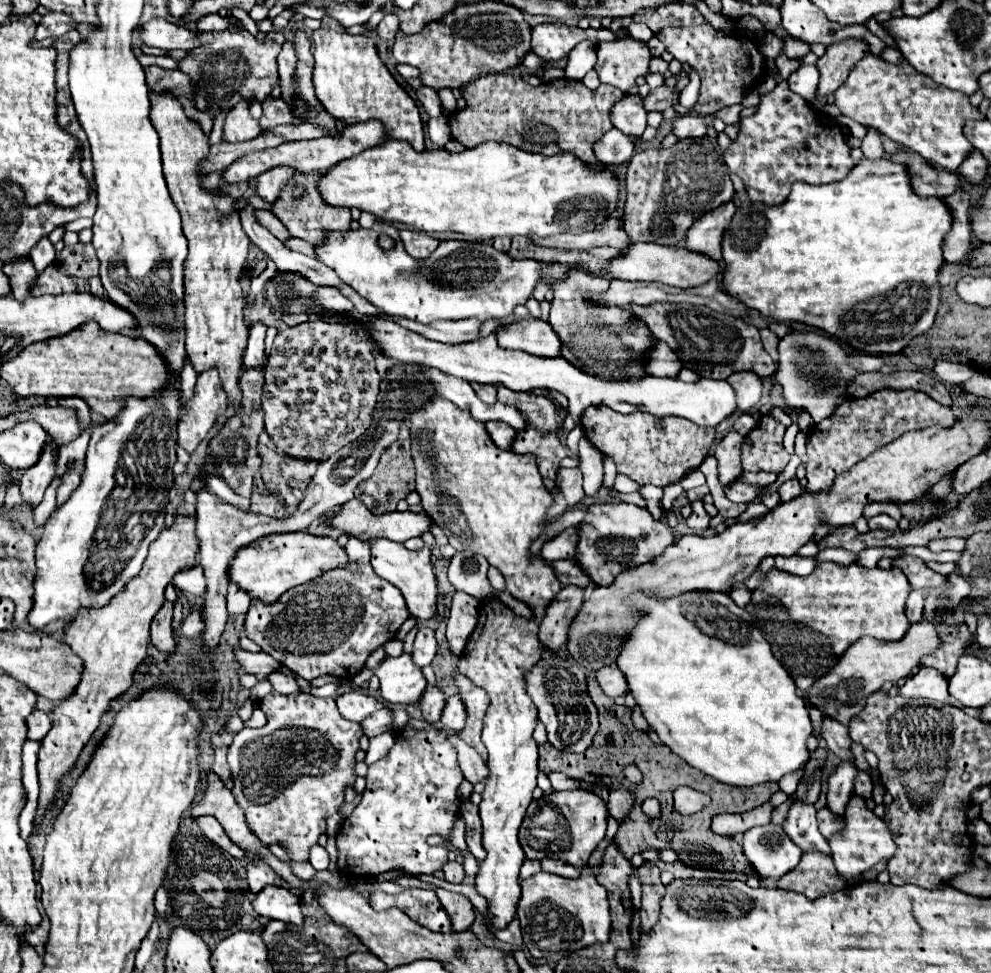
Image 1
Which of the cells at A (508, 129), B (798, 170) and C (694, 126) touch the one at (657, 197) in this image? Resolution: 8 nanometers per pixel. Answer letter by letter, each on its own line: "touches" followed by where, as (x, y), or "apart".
A: apart
B: touches (725, 163)
C: touches (692, 138)

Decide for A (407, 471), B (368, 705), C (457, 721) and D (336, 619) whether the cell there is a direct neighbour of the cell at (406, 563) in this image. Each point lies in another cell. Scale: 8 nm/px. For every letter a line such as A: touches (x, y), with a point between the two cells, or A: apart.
A: apart
B: apart
C: apart
D: touches (386, 579)

